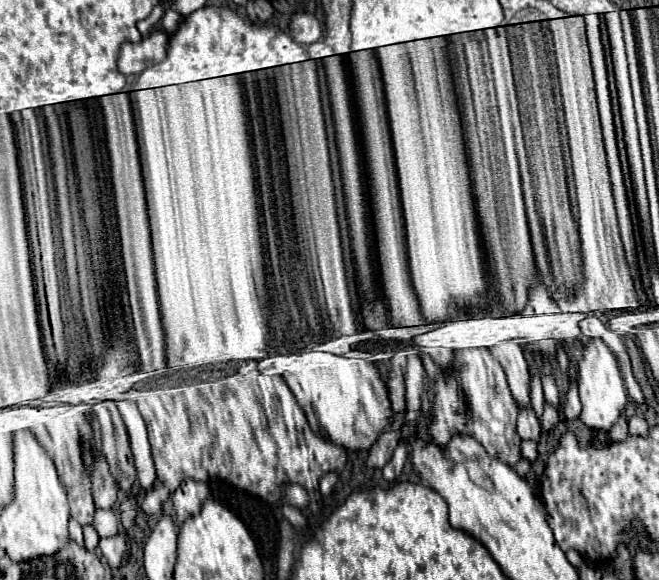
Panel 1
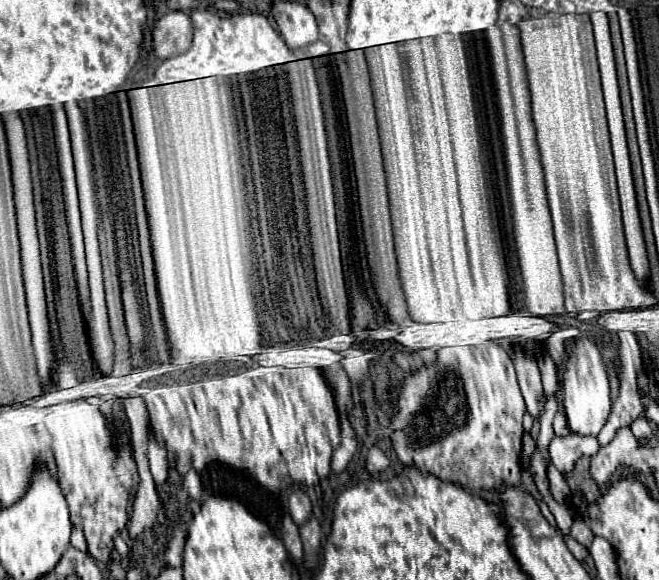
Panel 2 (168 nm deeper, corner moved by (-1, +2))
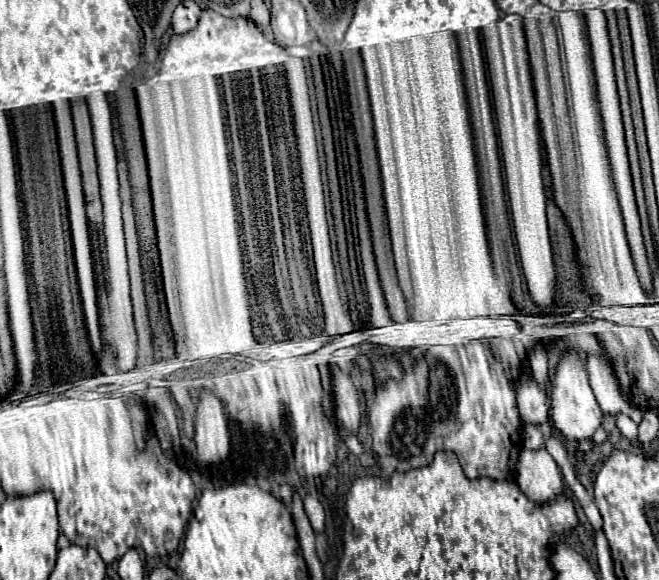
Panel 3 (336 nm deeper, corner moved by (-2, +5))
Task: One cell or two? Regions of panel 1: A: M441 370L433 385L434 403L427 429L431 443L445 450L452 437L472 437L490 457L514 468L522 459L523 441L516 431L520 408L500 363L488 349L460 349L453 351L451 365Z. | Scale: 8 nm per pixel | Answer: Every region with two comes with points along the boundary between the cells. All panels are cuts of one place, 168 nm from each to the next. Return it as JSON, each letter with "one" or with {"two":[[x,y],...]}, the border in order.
{"A":"one"}

